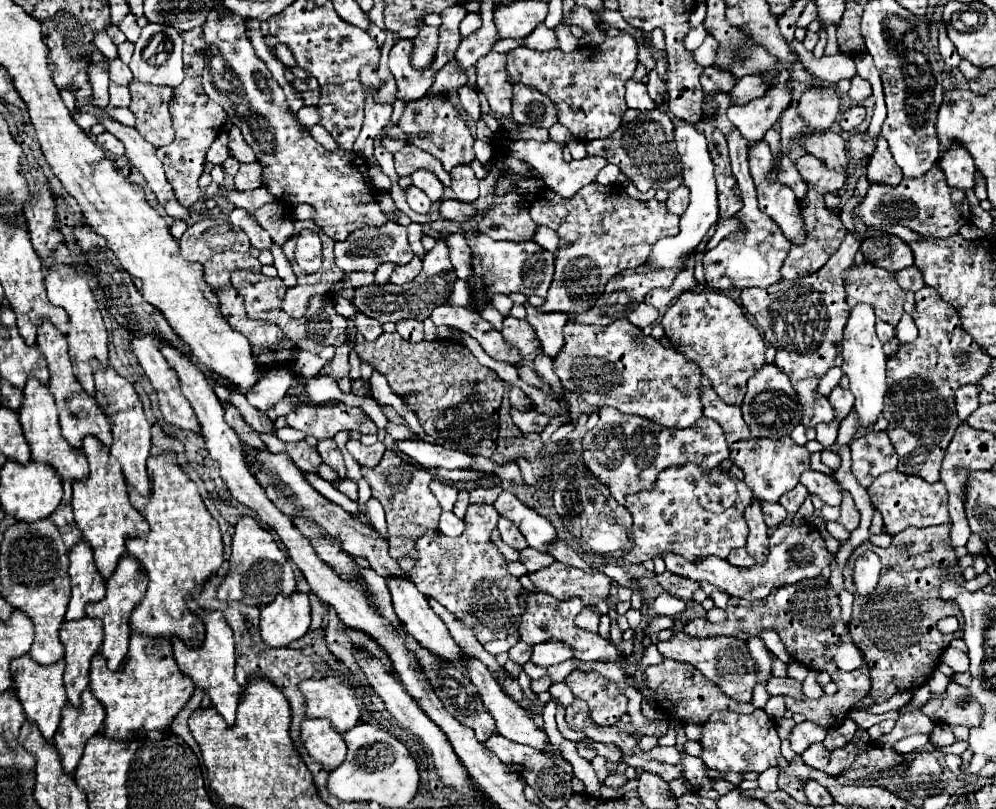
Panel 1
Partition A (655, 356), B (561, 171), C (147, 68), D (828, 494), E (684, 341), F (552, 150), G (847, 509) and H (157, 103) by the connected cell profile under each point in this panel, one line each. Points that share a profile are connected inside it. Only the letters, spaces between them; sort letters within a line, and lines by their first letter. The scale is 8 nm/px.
A
B F
C
D
E
G
H

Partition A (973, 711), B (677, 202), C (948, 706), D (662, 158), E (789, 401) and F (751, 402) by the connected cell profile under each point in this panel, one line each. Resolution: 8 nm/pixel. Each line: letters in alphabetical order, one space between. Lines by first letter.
A C
B
D
E F

